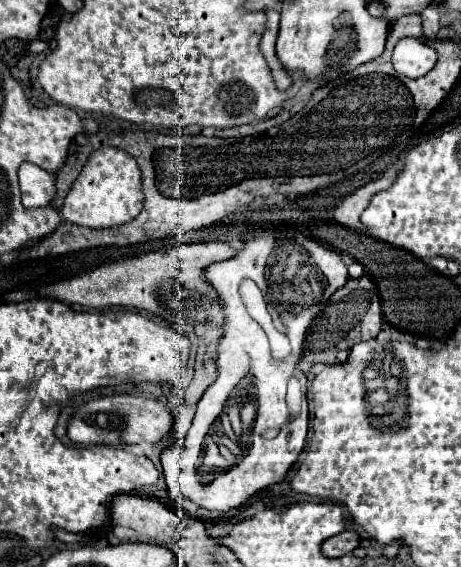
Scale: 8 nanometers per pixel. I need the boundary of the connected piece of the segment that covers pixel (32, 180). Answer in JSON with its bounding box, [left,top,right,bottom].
[18,164,54,208]

